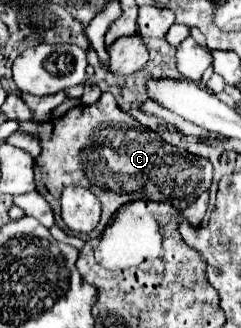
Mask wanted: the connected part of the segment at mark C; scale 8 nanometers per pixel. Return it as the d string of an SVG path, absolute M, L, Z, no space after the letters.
M103 92L101 100L91 106L75 106L63 118L55 118L45 124L19 121L19 129L37 134L41 140L41 154L35 160L35 184L37 192L53 208L59 228L63 226L59 216L59 196L65 186L77 184L91 188L91 192L101 200L101 220L95 230L77 234L81 240L97 238L103 226L111 220L113 212L127 202L149 198L155 202L167 202L175 208L187 208L211 186L213 164L207 158L181 150L165 142L151 128L141 126L129 112L117 106L111 92Z

